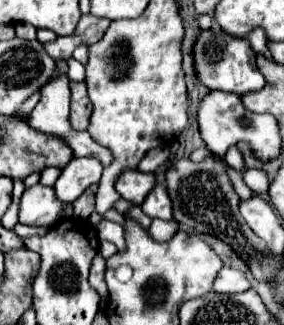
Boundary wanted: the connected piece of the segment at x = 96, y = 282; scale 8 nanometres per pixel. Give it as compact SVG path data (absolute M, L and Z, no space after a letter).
M98 253L92 261L92 267L90 267L90 285L98 291L100 299L106 301L108 299L108 287L104 283L104 269L106 269L106 261L104 257Z

